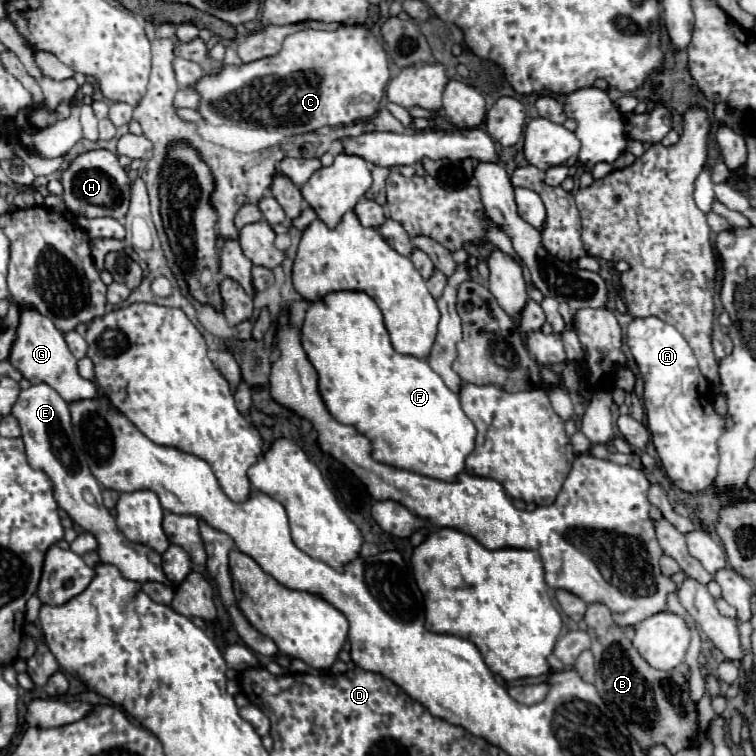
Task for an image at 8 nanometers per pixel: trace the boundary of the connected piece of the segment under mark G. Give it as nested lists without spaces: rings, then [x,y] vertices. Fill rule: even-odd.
[[[25,309],[21,311],[21,323],[17,327],[17,339],[13,343],[9,363],[23,373],[27,381],[33,385],[37,383],[47,383],[53,387],[67,403],[75,403],[81,399],[99,399],[105,397],[105,393],[99,393],[99,387],[95,381],[83,379],[77,369],[77,359],[73,353],[69,353],[67,343],[63,339],[63,333],[53,325],[51,319],[43,317],[35,309]]]

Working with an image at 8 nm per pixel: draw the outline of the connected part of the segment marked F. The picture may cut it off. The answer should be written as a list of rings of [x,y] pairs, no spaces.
[[[337,291],[311,303],[301,327],[301,345],[319,375],[319,393],[329,413],[369,437],[375,461],[441,481],[457,481],[457,475],[465,471],[467,455],[475,449],[477,429],[463,413],[459,397],[447,389],[425,359],[405,357],[393,349],[383,315],[369,295]]]

